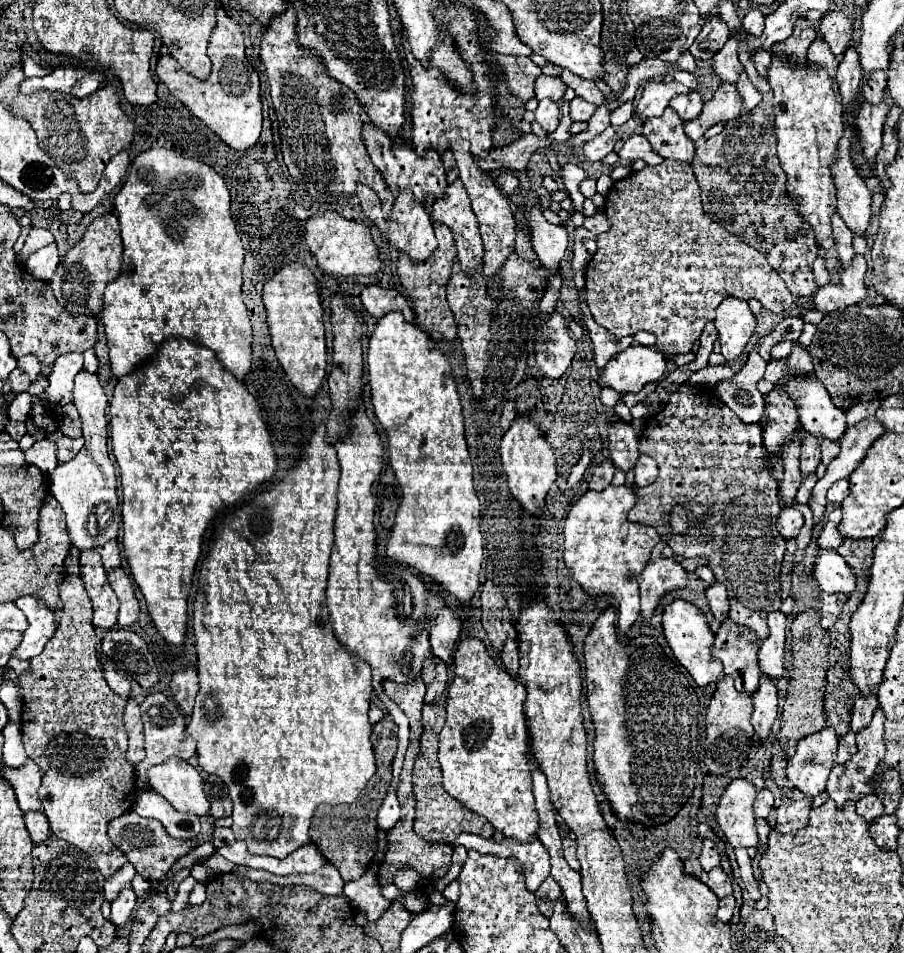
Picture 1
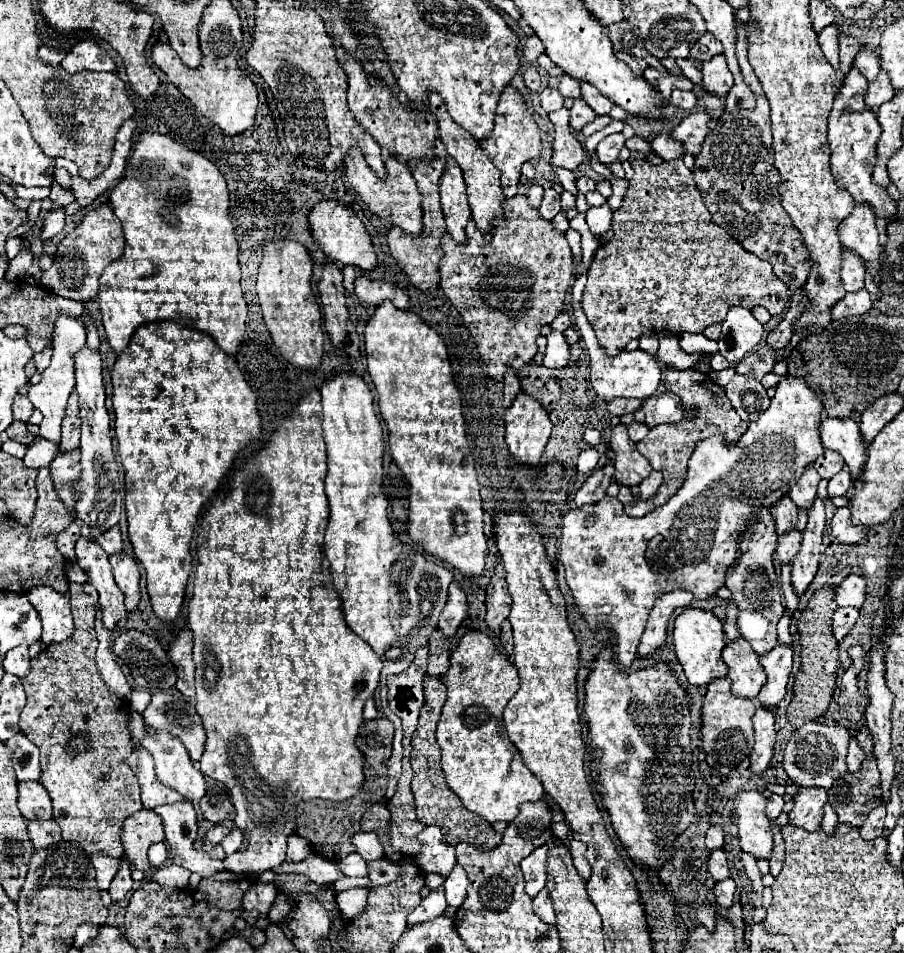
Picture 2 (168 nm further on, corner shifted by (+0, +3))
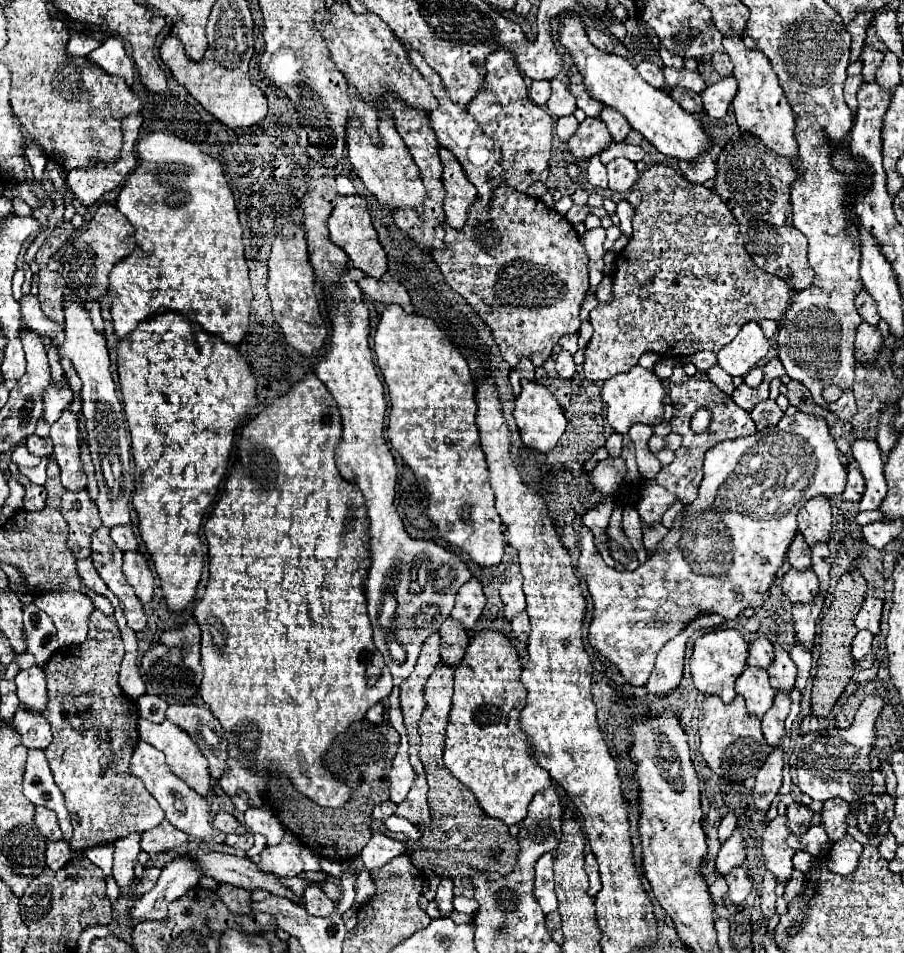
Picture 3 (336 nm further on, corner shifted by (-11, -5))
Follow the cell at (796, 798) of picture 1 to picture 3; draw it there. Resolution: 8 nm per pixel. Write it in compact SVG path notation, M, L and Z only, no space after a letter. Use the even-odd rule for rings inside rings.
M839 797L827 799L823 803L821 823L823 823L823 829L825 829L827 837L829 837L829 841L839 841L847 833L845 831L847 811L849 811L849 805L843 799L839 799Z

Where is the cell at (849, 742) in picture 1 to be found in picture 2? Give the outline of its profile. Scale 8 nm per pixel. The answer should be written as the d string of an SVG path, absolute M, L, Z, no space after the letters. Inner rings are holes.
M852 739L850 741L850 747L848 747L848 769L852 771L852 773L856 773L858 769L860 769L860 765L862 765L862 761L864 761L864 751L856 745L856 739Z

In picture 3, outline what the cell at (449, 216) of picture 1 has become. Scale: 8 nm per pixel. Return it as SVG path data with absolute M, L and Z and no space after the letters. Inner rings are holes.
M441 147L439 157L443 163L443 185L447 191L445 205L443 205L445 215L447 215L447 223L453 229L463 229L463 225L467 221L469 207L477 199L477 191L469 183L469 179L465 177L463 167L459 165L459 161L455 159L455 155L451 151Z

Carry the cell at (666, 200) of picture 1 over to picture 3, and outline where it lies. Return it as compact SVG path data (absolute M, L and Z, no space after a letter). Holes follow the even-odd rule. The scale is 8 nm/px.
M653 165L639 173L635 187L643 199L635 209L633 237L615 255L613 299L591 311L593 337L585 349L583 373L589 381L607 381L637 365L645 351L663 357L687 357L701 349L719 351L733 341L747 321L779 319L791 305L791 287L771 273L755 267L743 247L737 221L719 197L705 185L695 185L667 165Z

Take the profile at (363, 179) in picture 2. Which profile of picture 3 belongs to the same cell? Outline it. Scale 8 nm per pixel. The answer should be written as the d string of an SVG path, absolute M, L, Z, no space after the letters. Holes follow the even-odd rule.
M379 115L379 135L381 135L381 147L377 147L369 139L369 135L359 127L359 123L355 123L355 119L349 123L347 155L353 169L381 205L389 205L391 209L419 211L419 207L423 207L423 199L427 197L427 191L411 159L411 153L407 151L407 145L397 135L393 119L383 119L383 115Z

